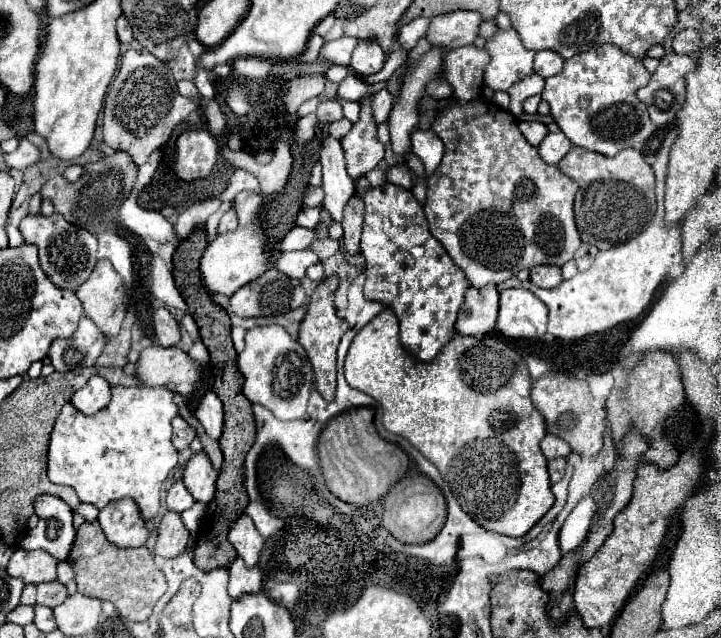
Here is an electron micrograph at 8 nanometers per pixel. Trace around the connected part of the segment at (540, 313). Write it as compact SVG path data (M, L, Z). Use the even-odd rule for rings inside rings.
M499 290L497 328L507 338L539 338L547 330L547 308L529 290Z

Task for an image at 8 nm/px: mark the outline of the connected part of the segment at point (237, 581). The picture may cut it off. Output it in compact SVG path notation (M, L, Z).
M237 556L235 562L229 566L229 574L231 574L231 580L229 580L231 598L237 598L241 594L261 592L263 576L261 576L261 570L257 566L247 568L245 562Z

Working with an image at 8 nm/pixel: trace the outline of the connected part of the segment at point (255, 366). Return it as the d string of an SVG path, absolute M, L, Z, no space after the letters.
M257 326L247 330L245 348L237 356L237 366L245 376L243 394L269 408L279 420L297 420L305 414L305 404L313 388L313 370L303 346L281 326Z

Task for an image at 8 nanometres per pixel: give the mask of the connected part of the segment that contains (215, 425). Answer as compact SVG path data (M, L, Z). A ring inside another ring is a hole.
M207 392L195 412L195 418L203 424L207 436L213 440L221 438L223 432L223 404L215 392Z

